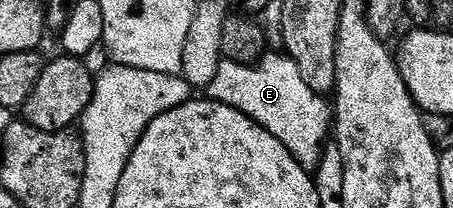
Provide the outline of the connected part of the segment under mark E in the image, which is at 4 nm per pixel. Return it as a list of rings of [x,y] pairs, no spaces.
[[[266,53],[253,65],[219,62],[208,95],[215,103],[235,107],[253,123],[260,124],[305,171],[317,172],[327,150],[326,139],[328,143],[332,135],[332,107],[304,81],[289,55]]]

